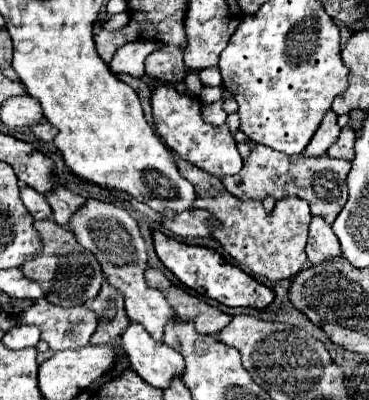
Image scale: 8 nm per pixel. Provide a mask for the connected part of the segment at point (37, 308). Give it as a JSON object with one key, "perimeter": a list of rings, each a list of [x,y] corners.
{"perimeter":[[[39,298],[19,316],[19,322],[37,326],[41,330],[41,340],[45,340],[49,348],[57,352],[87,346],[99,320],[83,304],[77,308],[61,308],[45,298]]]}

